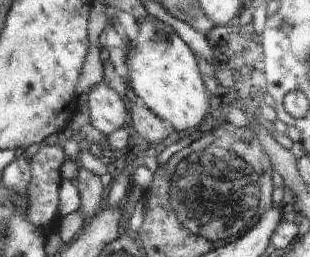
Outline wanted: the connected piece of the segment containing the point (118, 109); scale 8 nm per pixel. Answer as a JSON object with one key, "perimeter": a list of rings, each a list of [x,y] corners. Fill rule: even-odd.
{"perimeter":[[[104,82],[90,90],[86,104],[91,125],[105,137],[123,127],[129,127],[129,104]]]}

